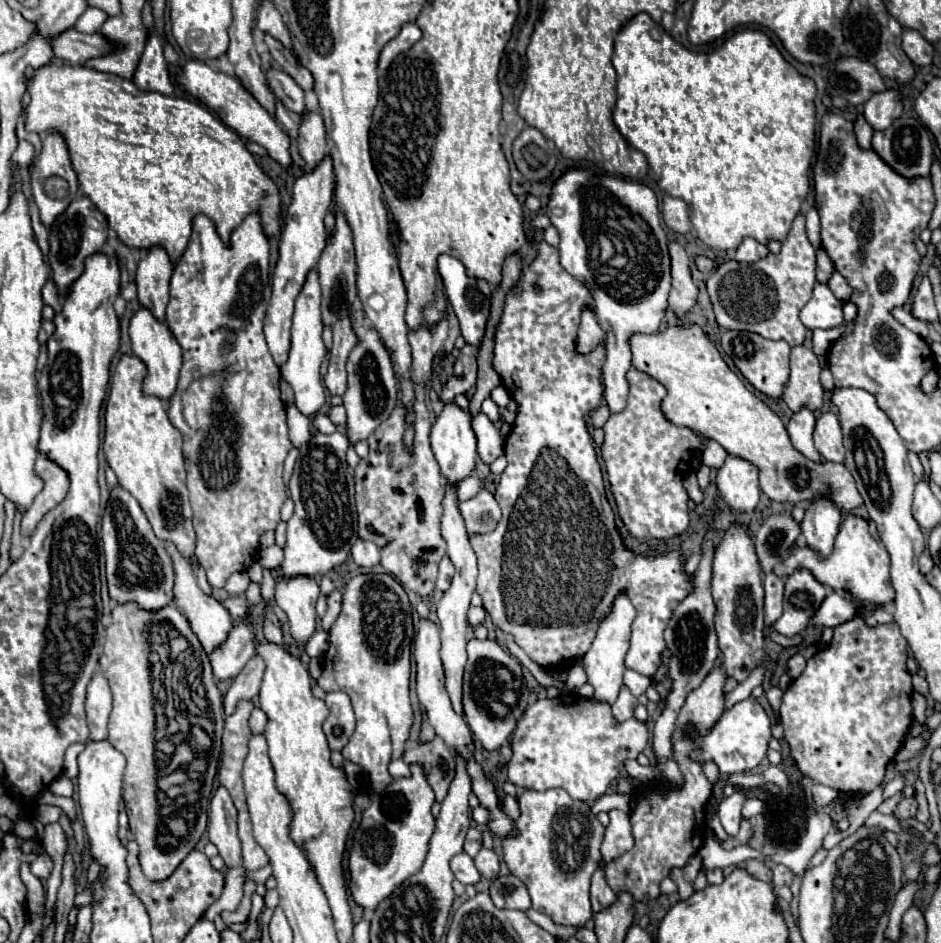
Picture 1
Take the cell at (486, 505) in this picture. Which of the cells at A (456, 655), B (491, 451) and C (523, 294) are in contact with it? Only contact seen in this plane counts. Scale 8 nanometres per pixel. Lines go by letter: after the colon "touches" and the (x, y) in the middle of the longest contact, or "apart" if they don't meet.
A: touches (462, 520)
B: apart
C: touches (497, 523)

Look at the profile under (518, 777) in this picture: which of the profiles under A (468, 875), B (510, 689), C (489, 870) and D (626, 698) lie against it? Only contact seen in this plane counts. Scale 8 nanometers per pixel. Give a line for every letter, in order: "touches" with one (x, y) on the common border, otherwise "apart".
A: apart
B: touches (517, 723)
C: apart
D: touches (614, 718)

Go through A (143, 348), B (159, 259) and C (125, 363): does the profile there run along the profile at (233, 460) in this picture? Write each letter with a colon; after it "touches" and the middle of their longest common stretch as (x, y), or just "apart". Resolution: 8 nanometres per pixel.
A: touches (181, 359)
B: touches (168, 293)
C: touches (186, 478)

